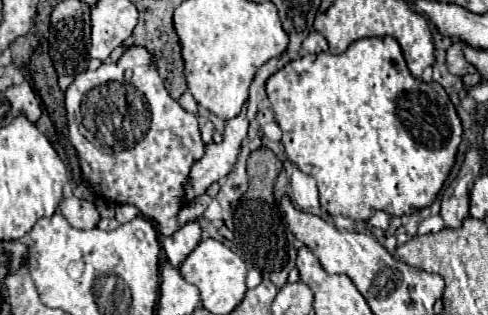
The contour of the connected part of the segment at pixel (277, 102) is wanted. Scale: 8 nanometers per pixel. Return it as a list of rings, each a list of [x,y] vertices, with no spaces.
[[[391,36],[361,38],[337,56],[331,52],[305,54],[275,72],[265,82],[265,90],[283,132],[281,142],[287,158],[317,180],[321,208],[331,216],[343,214],[367,222],[377,210],[387,210],[393,216],[421,210],[437,198],[455,162],[461,120],[447,92],[437,82],[425,82],[423,88],[423,82],[411,76],[401,46]]]

